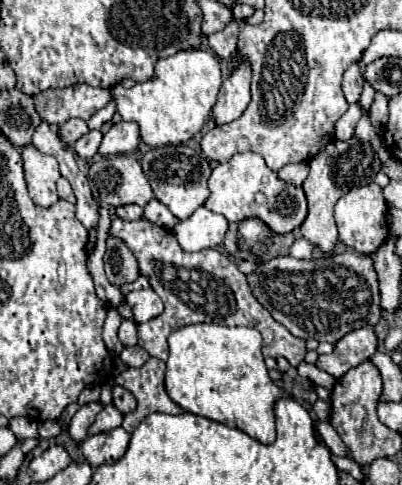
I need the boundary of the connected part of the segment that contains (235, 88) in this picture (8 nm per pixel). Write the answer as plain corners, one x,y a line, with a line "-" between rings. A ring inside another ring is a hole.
241,62
239,68
235,72
231,72
221,86
221,94
211,110
213,124
229,124
243,114
245,106
251,100
249,82
251,82
249,64

